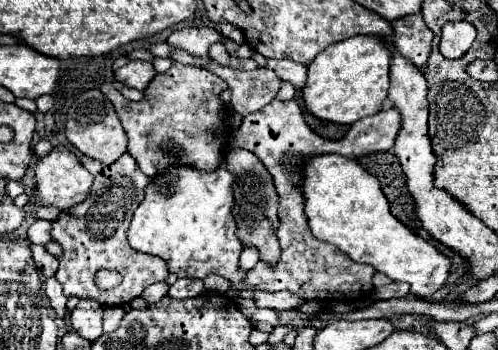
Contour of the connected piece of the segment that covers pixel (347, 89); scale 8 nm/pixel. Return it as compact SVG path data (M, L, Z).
M358 35L326 47L308 65L308 79L302 87L306 111L322 121L340 125L352 125L358 119L376 115L388 97L390 57L388 45L382 39L372 39L368 35Z

